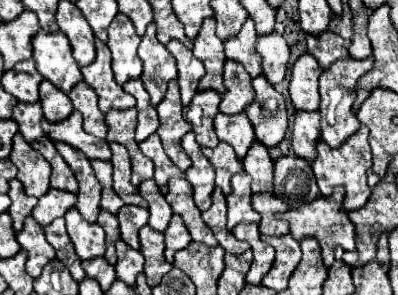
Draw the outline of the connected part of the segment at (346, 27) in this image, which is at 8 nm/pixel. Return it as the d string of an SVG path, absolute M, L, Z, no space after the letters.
M334 16L330 20L330 30L346 40L350 40L354 36L354 22L352 16Z

